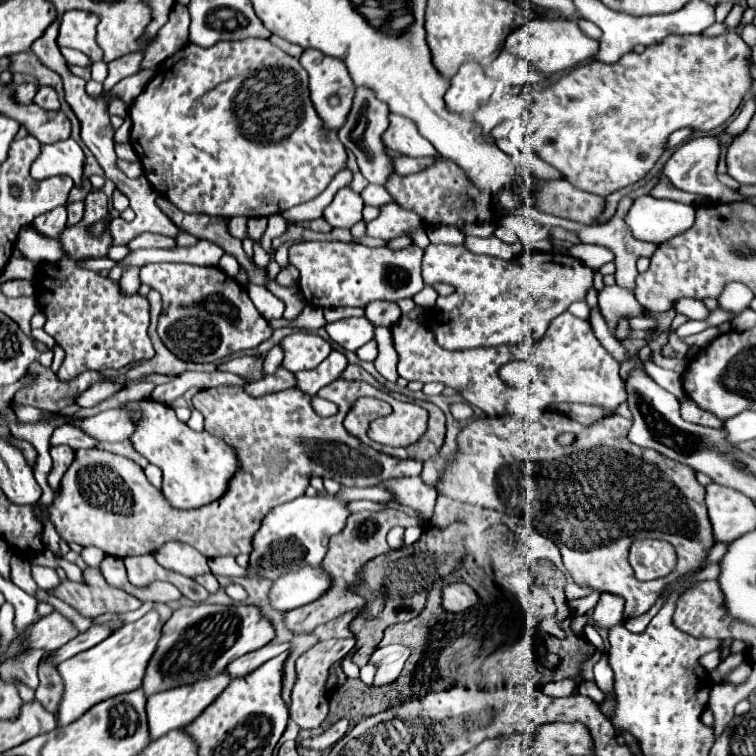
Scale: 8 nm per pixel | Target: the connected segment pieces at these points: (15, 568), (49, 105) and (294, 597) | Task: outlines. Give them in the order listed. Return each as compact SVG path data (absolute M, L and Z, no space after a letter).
M18 555L12 557L12 561L10 561L10 579L12 579L14 585L18 585L20 589L24 589L26 593L36 595L38 587L34 583L32 575L30 575L30 563L26 559L22 559Z
M40 87L34 97L34 103L40 105L42 109L58 109L60 107L60 101L58 101L54 87Z
M304 567L276 579L268 591L268 599L274 609L290 611L316 601L328 587L330 581L322 567Z

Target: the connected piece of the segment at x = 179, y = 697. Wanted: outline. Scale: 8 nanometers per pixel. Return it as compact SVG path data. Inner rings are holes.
M220 673L212 679L204 679L198 681L194 685L186 685L186 687L176 687L176 689L168 689L162 693L154 693L146 699L146 715L148 715L148 731L150 731L150 739L158 739L162 735L166 735L172 729L182 729L184 725L192 723L202 709L206 709L230 683L230 677L226 677L226 673Z

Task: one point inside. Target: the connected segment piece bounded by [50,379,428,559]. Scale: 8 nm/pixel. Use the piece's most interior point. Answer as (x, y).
(105, 500)

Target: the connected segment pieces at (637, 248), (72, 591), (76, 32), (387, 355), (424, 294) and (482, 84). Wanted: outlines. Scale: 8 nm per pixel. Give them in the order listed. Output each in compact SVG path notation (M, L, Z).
M629 197L622 198L618 204L616 213L614 213L614 217L612 217L608 223L604 223L604 225L580 225L580 223L568 221L568 219L560 219L560 217L554 217L554 215L544 215L544 213L540 213L538 209L532 209L532 207L518 207L514 213L520 213L520 215L526 215L526 217L532 217L532 219L536 219L536 221L544 223L544 225L562 227L562 229L566 229L566 231L572 231L572 233L576 233L576 235L580 237L580 241L582 241L582 243L596 241L596 243L592 243L592 245L608 247L608 249L614 253L614 265L616 265L616 273L614 273L614 277L616 277L616 283L618 283L620 287L624 287L624 289L628 289L628 291L632 291L632 293L634 293L634 289L636 289L636 277L638 277L636 261L638 261L640 257L650 257L650 255L654 253L656 245L636 243L636 239L632 237L630 227L628 227L628 225L626 225L626 221L624 221L624 217L626 217L626 213L628 213L632 203L633 200Z
M88 567L84 571L84 581L74 583L70 579L60 581L50 593L60 601L74 607L84 617L98 617L102 613L124 613L134 611L142 603L128 593L110 587L98 569Z
M66 11L60 19L60 35L58 35L58 45L60 47L70 47L70 49L78 49L82 53L86 53L92 61L102 61L102 49L96 43L96 27L98 27L98 15L90 13L90 11Z
M376 327L376 335L374 339L378 341L378 357L374 359L374 367L376 371L388 379L388 381L396 381L398 379L398 373L396 373L396 361L398 361L398 355L394 351L394 345L392 345L392 337L390 337L390 329L388 327Z
M424 287L420 293L416 293L414 297L414 303L418 305L418 307L424 307L424 309L432 309L434 305L436 305L436 299L438 299L438 293L432 289L432 287Z
M470 61L460 67L452 77L450 89L444 95L446 109L454 113L474 113L478 107L486 105L496 81L486 77L482 65Z

